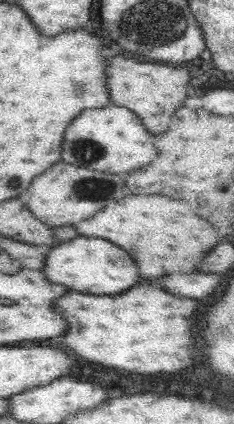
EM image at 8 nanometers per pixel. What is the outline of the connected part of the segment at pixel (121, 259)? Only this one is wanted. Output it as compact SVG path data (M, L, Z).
M75 237L71 241L63 241L51 247L49 253L45 254L42 271L47 281L89 295L113 295L137 283L137 267L129 259L129 255L111 245L109 241L95 237Z

